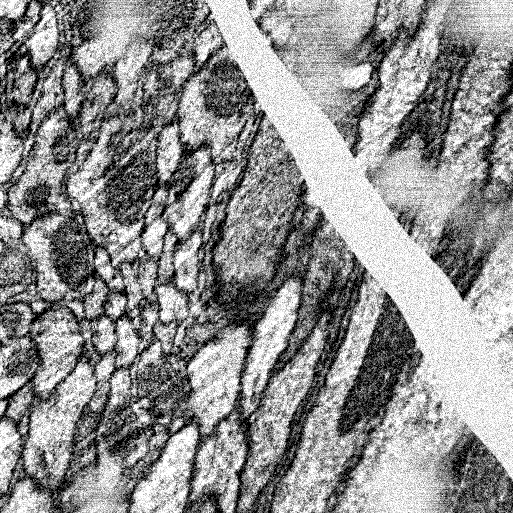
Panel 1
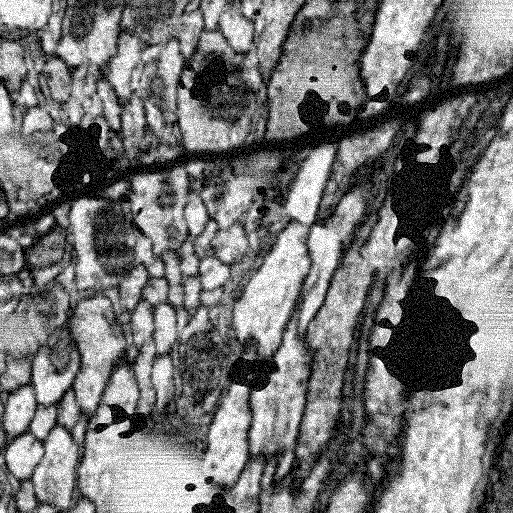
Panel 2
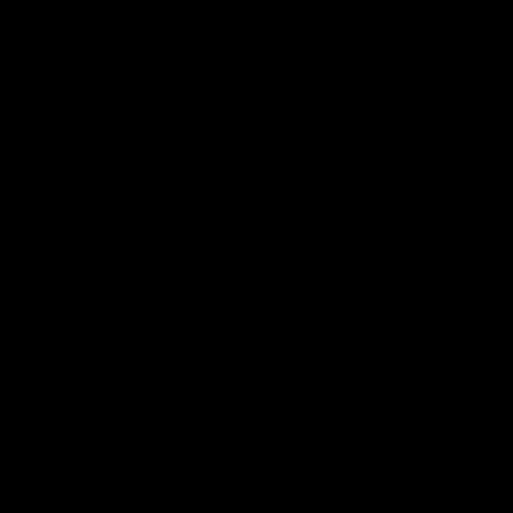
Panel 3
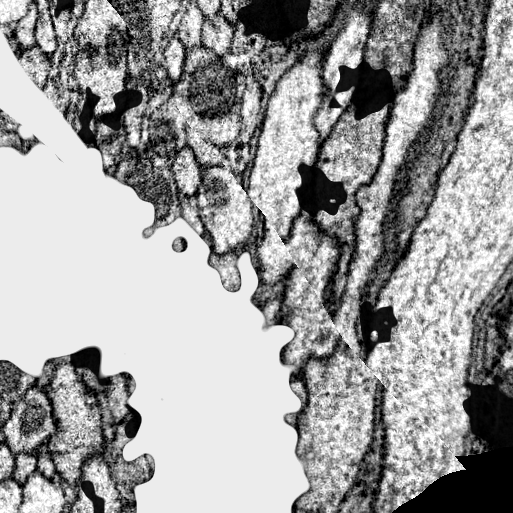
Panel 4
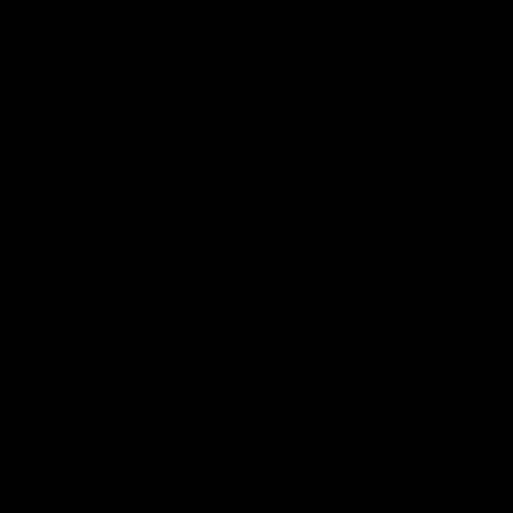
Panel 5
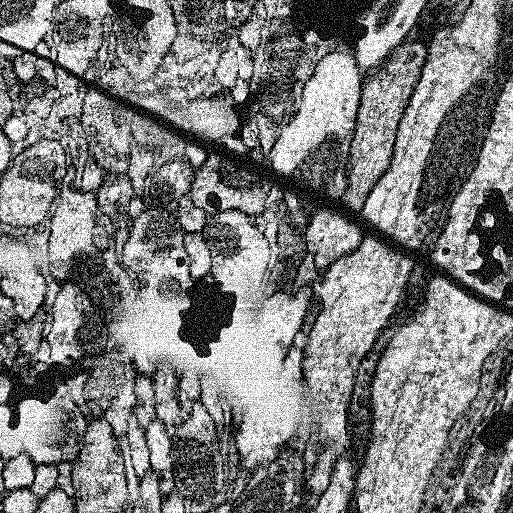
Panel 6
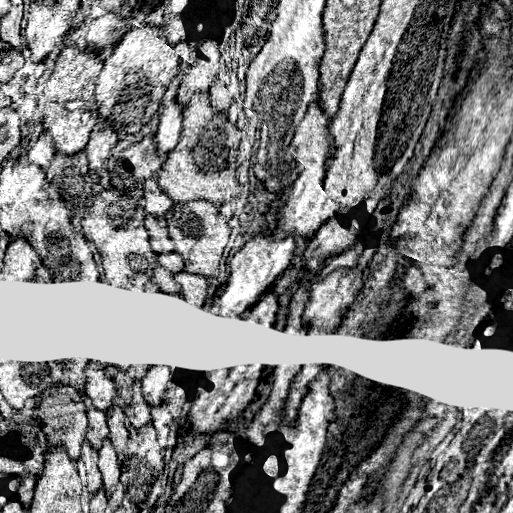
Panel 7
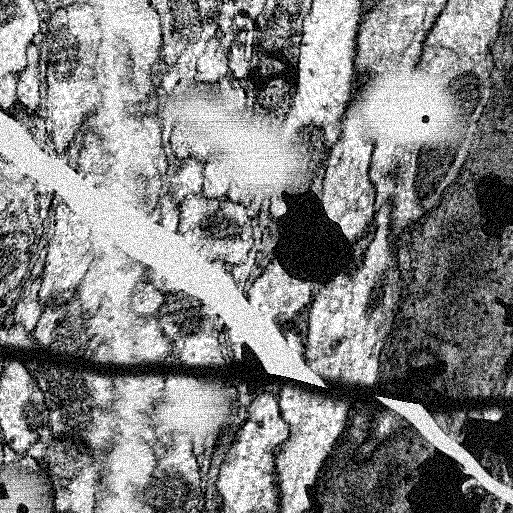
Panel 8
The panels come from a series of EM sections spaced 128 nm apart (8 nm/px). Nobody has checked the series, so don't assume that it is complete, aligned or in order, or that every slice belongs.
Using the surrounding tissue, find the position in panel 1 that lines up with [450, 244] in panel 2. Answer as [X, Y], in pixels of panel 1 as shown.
[490, 256]

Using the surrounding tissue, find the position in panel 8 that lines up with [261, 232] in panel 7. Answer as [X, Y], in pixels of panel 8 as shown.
[275, 285]

